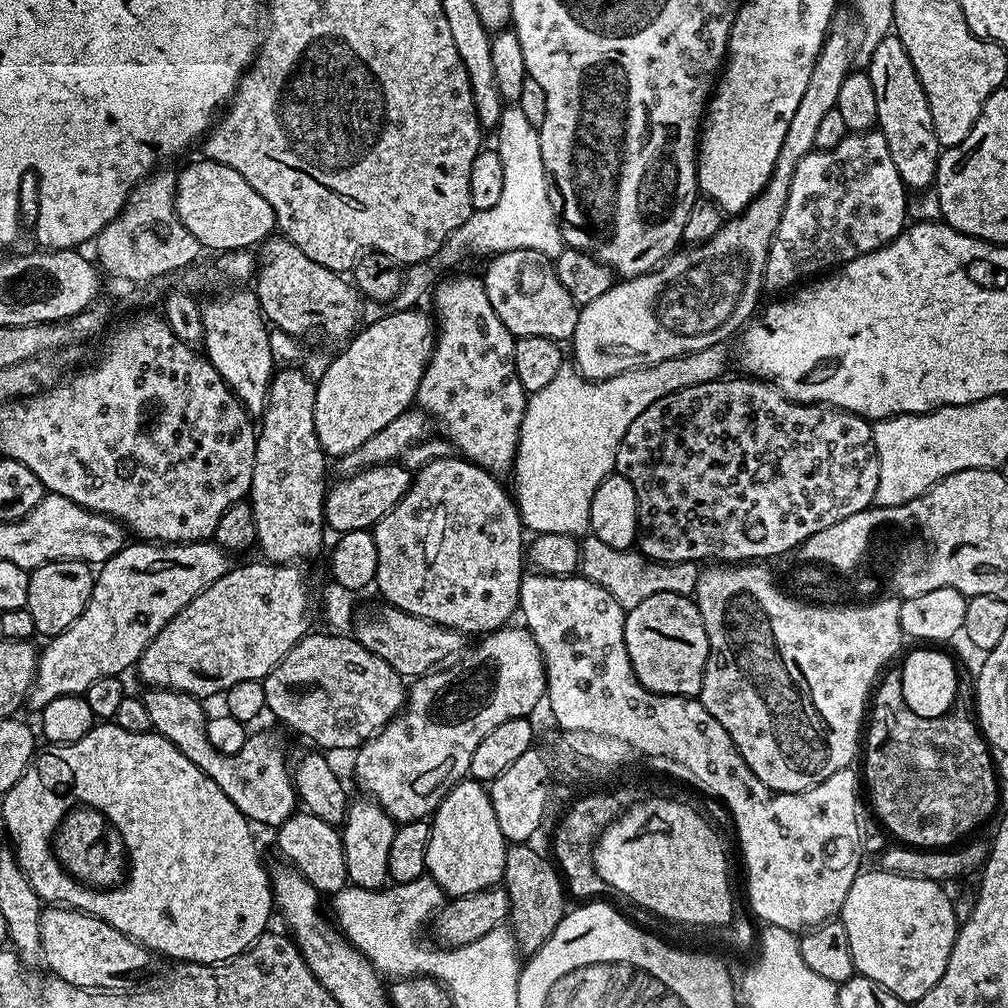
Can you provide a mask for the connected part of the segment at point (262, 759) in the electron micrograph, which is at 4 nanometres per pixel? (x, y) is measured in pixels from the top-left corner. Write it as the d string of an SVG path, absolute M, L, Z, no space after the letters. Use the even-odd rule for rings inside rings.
M156 690L151 695L146 703L153 729L166 737L179 752L186 754L194 766L204 771L218 786L218 790L222 790L222 794L226 794L226 798L238 806L243 816L257 825L279 826L294 815L298 799L293 773L284 757L284 744L274 733L253 731L238 754L227 756L210 746L210 738L206 734L209 717L204 716L204 708L200 705L203 703L197 697L171 690Z

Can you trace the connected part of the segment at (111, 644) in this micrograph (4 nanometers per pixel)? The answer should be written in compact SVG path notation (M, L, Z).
M135 542L129 543L127 546L120 549L120 553L114 558L110 558L103 566L95 573L94 583L92 586L92 596L88 599L86 610L77 618L70 627L68 627L61 636L51 637L47 641L48 644L39 653L36 661L36 679L33 683L31 692L26 697L27 707L43 710L50 702L54 702L60 696L75 696L87 692L98 678L106 678L107 676L120 676L128 667L135 665L139 661L141 654L146 650L146 646L153 640L165 626L170 623L177 614L187 606L194 598L198 598L198 594L202 594L202 590L206 590L214 582L218 582L218 578L228 575L230 571L229 553L225 552L219 544L215 542L193 542L191 544L166 544L163 542Z

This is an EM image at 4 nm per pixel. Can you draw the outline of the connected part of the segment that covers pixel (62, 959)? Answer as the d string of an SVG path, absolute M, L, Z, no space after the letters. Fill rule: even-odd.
M48 906L41 911L40 937L43 963L48 964L47 971L66 982L116 986L123 972L136 972L140 968L141 945L96 916L77 912L67 906Z

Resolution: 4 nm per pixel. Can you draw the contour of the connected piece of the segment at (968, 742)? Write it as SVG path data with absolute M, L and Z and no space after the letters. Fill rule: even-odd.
M889 671L875 685L874 703L870 708L870 720L873 720L873 724L872 729L869 732L867 729L866 732L862 780L863 783L864 780L868 783L868 796L872 799L872 808L876 811L877 818L884 823L884 828L890 835L900 839L897 841L901 845L947 849L968 838L963 836L970 835L995 810L996 803L1000 800L998 768L988 741L973 717L971 720L968 716L956 715L918 718L918 714L914 714L914 710L910 710L910 706L906 706L902 698L899 671Z

